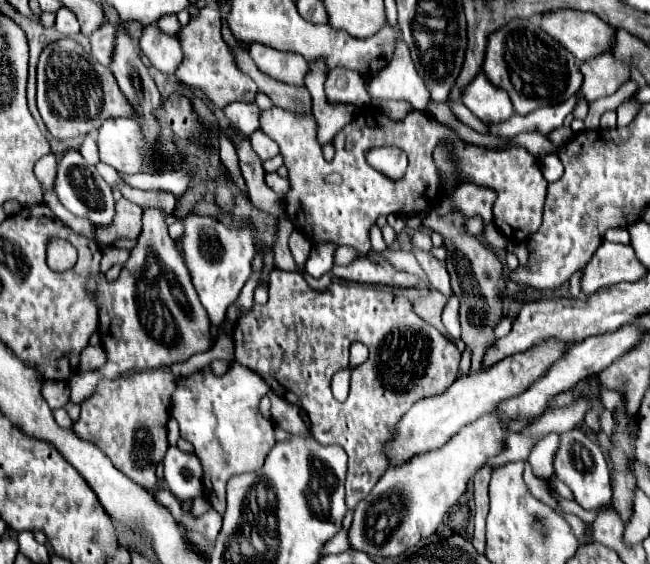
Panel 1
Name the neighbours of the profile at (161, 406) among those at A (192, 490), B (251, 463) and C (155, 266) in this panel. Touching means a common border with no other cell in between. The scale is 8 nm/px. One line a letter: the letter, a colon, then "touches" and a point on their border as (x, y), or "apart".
A: touches (165, 453)
B: touches (170, 398)
C: touches (122, 375)

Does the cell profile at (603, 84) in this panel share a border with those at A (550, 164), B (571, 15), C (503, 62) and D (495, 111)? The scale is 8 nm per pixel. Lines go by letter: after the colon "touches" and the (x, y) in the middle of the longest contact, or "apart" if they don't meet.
A: apart
B: touches (593, 56)
C: touches (582, 75)
D: apart

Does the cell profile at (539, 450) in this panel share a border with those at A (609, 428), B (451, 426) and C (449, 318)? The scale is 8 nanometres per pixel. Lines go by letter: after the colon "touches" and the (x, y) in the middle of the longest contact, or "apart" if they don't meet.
A: apart
B: apart
C: apart

